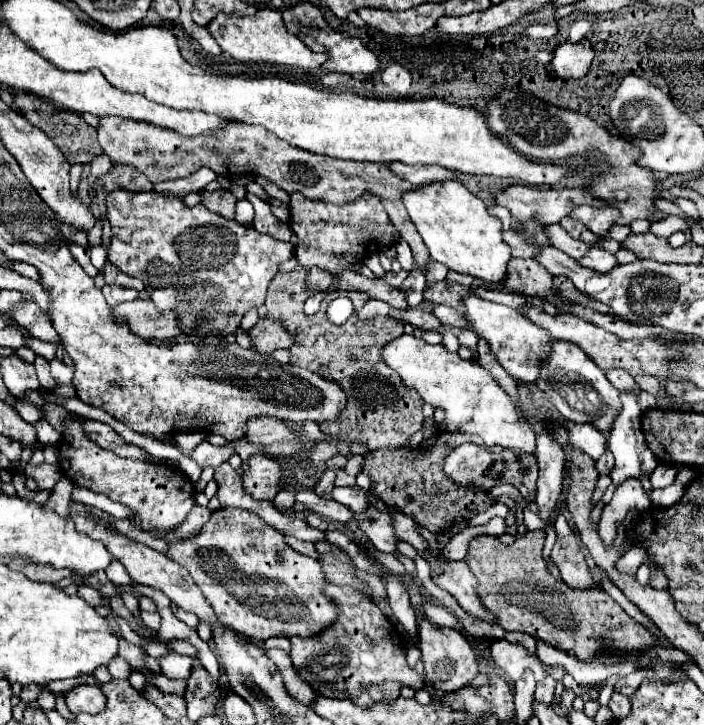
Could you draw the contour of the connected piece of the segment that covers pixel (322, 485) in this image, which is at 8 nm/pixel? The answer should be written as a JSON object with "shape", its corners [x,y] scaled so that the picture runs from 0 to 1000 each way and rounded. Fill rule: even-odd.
{"shape":[[[462,648],[459,659],[456,659],[456,662],[450,665],[450,670],[447,670],[447,681],[450,681],[450,684],[459,687],[464,679],[470,679],[470,676],[476,673],[476,668],[473,668],[476,654],[479,654],[479,648]]]}

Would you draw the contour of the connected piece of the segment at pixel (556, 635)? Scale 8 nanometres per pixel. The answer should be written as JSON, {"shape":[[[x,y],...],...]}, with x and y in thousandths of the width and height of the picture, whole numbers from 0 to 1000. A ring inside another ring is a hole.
{"shape":[[[685,737],[673,741],[665,753],[663,766],[659,772],[669,789],[678,794],[678,822],[683,825],[686,836],[697,850],[703,850],[706,861],[720,872],[743,872],[760,880],[768,880],[780,891],[814,899],[825,910],[839,908],[848,897],[882,897],[882,899],[911,899],[919,897],[928,886],[925,874],[905,861],[896,850],[888,847],[888,841],[857,814],[834,811],[834,814],[811,814],[800,803],[791,803],[783,789],[774,783],[774,772],[768,770],[771,745],[757,745],[754,750],[766,753],[743,753],[741,772],[741,742],[729,750],[717,753],[699,738]]]}

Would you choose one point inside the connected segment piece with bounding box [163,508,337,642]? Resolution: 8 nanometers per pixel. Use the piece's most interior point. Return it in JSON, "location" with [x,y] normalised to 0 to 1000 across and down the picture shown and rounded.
{"location":[371,810]}

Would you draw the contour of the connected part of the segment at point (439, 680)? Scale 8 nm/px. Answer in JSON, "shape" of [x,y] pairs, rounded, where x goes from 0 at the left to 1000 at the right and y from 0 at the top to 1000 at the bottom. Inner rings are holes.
{"shape":[[[598,852],[595,855],[595,897],[598,897],[598,910],[604,919],[607,938],[615,941],[618,946],[626,946],[624,952],[629,952],[629,954],[669,946],[675,930],[680,927],[675,899],[669,897],[663,880],[646,866],[618,863],[607,852]]]}

